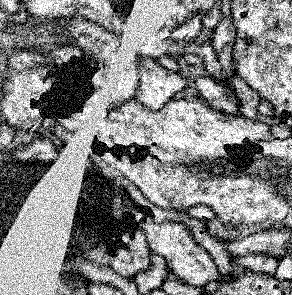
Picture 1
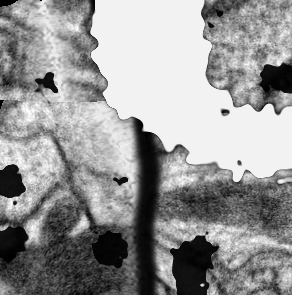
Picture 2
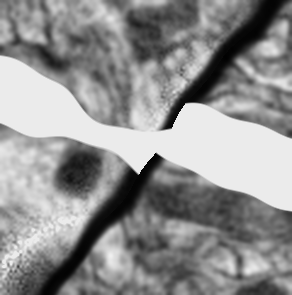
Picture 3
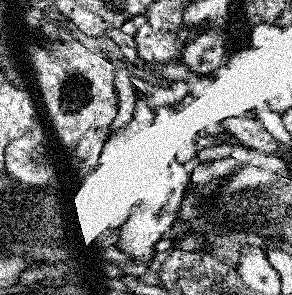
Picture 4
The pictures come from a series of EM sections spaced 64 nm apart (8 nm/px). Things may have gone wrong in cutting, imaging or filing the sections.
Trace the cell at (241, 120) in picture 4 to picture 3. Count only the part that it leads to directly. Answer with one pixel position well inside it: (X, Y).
(250, 90)

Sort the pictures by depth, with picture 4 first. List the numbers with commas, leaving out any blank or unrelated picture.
4, 3, 2, 1

